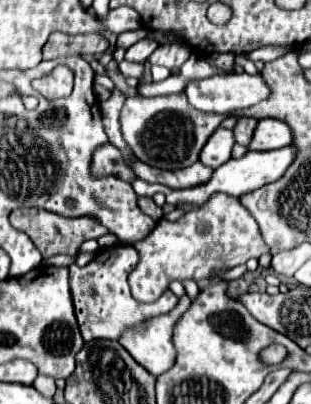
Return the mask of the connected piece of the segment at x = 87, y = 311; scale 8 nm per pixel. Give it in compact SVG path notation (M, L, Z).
M117 244L115 248L101 248L97 260L89 262L85 268L77 264L69 266L69 286L71 298L75 306L75 316L79 322L79 330L83 332L83 340L117 340L129 326L135 326L147 318L169 312L177 304L177 296L171 292L163 292L159 300L151 304L137 302L127 284L127 276L139 262L139 254L133 246Z

